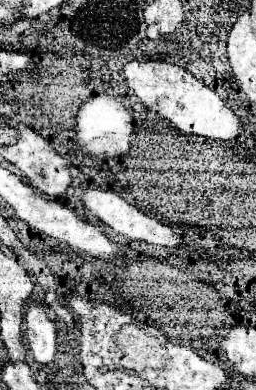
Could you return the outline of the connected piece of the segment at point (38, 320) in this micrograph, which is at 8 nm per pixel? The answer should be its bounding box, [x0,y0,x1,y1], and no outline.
[26,306,56,364]

